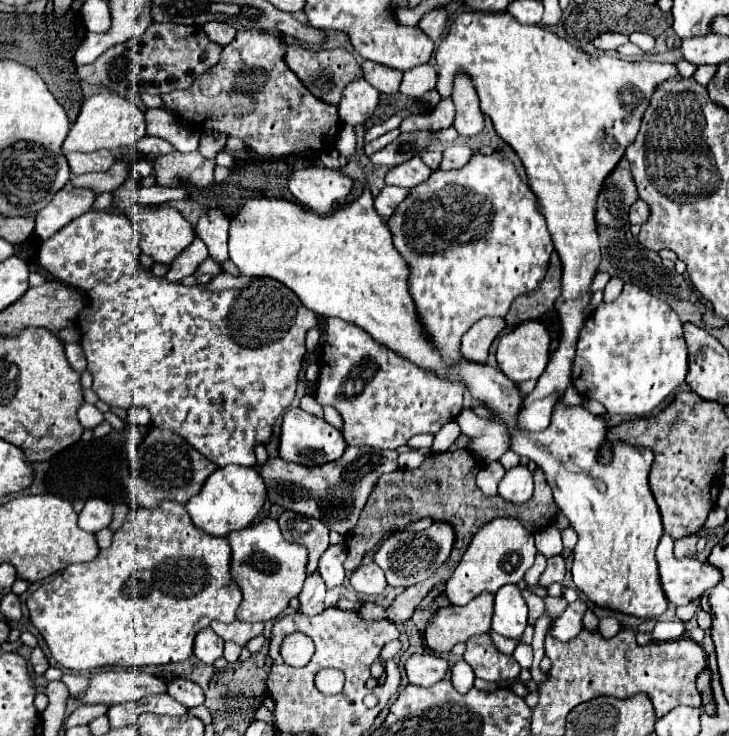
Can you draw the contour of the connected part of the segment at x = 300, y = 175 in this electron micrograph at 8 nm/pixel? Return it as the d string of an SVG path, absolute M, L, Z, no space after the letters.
M309 166L293 170L287 186L301 206L317 214L327 214L335 210L337 204L345 202L353 180L333 168Z

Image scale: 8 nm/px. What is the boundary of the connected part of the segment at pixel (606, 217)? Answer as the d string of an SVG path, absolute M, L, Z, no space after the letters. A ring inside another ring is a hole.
M623 156L619 164L613 168L613 172L603 182L603 188L597 196L595 220L607 226L625 226L629 206L637 198L639 194L637 194L637 188L629 170L629 162Z

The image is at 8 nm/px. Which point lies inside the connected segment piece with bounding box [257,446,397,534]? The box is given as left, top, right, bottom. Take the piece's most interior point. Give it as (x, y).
(335, 494)

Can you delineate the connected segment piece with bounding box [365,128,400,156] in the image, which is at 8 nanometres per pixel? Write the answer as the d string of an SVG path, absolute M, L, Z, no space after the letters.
M397 128L395 130L389 131L379 138L365 144L365 153L370 156L371 154L379 151L380 149L387 146L387 144L393 142L397 138L400 130Z

